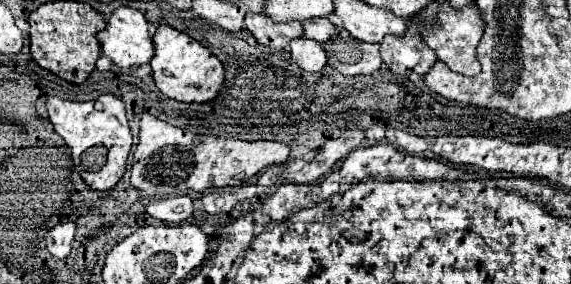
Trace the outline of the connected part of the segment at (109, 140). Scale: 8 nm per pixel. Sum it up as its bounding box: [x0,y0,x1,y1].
[48,96,132,190]

